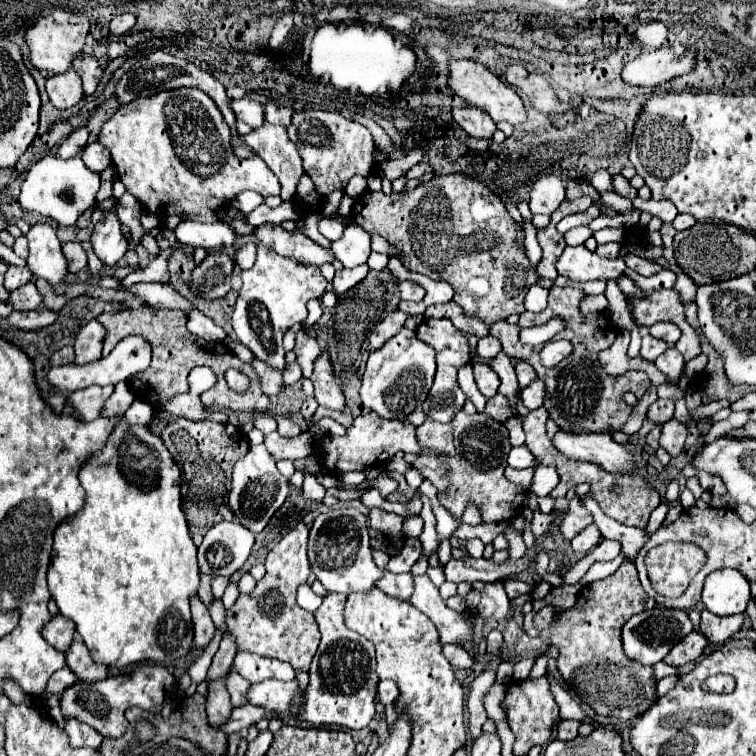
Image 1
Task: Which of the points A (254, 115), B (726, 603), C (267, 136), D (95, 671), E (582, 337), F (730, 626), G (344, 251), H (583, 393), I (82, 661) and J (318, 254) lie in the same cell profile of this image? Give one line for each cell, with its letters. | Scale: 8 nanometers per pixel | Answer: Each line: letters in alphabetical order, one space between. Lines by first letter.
A
B
C
D I
E H
F
G
J

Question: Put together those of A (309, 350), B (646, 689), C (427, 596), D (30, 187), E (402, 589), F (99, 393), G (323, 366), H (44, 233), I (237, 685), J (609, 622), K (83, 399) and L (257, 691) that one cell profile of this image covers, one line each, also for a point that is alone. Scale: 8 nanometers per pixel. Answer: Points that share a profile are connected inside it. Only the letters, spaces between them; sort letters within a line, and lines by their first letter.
A
B J
C
D
E
F K
G
H
I
L

